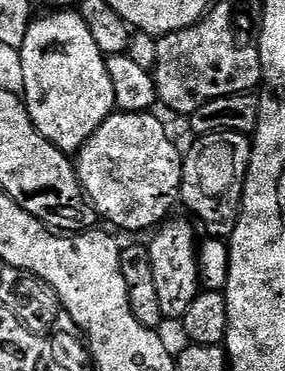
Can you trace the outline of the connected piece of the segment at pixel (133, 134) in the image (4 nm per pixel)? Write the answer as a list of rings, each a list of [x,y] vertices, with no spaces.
[[[119,111],[113,113],[85,141],[85,145],[77,153],[74,160],[75,174],[88,203],[95,209],[96,216],[103,219],[112,228],[120,227],[123,231],[147,231],[158,228],[168,218],[174,203],[180,202],[181,181],[183,180],[183,157],[168,140],[164,126],[152,113],[129,113]]]

